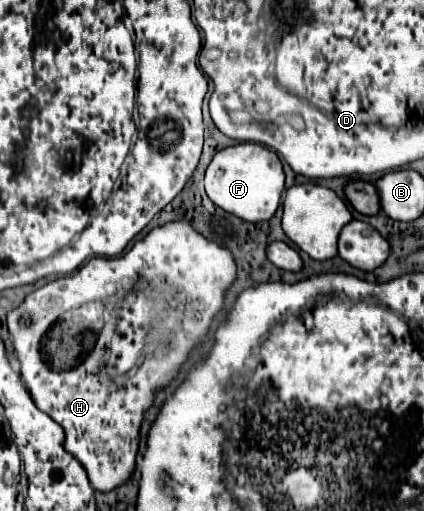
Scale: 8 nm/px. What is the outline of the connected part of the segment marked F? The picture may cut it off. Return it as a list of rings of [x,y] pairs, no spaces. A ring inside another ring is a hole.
[[[238,143],[218,151],[206,169],[206,193],[224,211],[252,223],[268,221],[284,191],[284,171],[278,155],[264,145]]]

